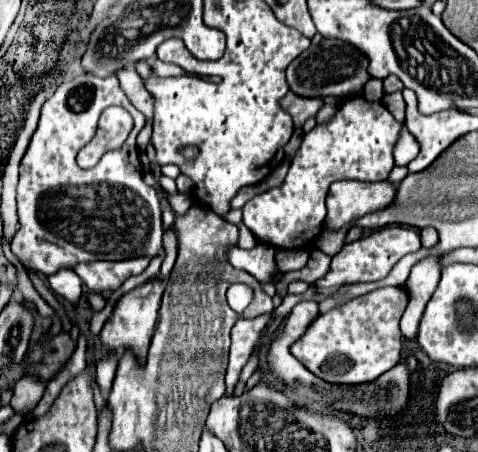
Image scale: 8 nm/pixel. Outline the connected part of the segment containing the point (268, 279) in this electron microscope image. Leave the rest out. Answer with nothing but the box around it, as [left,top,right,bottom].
[228,244,278,284]

